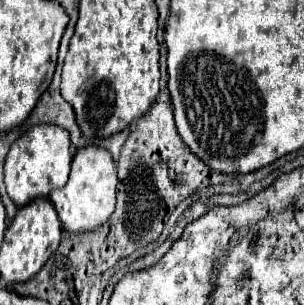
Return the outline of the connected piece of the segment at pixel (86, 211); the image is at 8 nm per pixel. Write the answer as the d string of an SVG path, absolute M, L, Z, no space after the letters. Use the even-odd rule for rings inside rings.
M94 146L78 150L72 160L70 180L66 182L66 186L50 194L50 202L54 204L64 230L84 234L100 228L110 218L116 206L116 168L110 152Z

